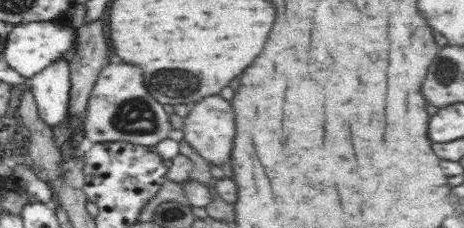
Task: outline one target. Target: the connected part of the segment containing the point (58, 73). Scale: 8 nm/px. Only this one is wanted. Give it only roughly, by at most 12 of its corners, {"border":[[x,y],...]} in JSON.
{"border":[[53,61],[28,80],[38,117],[69,123],[70,64]]}

